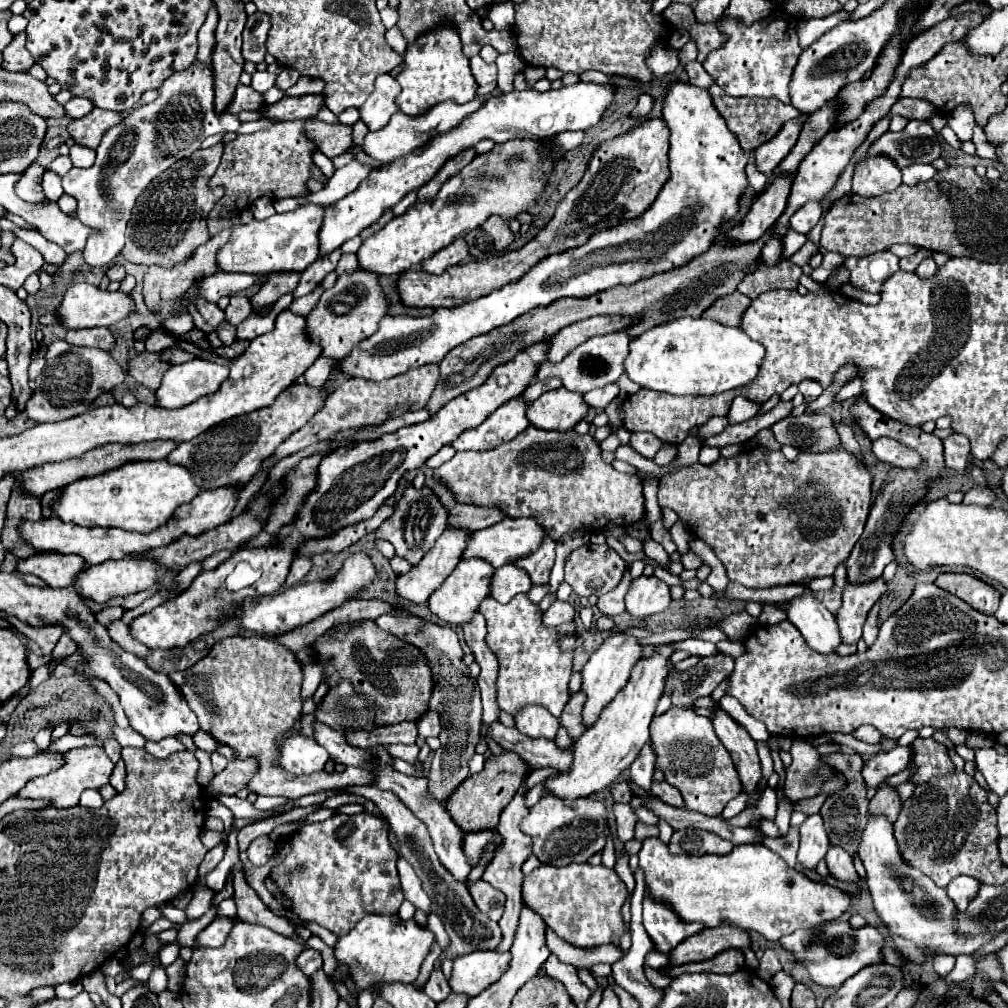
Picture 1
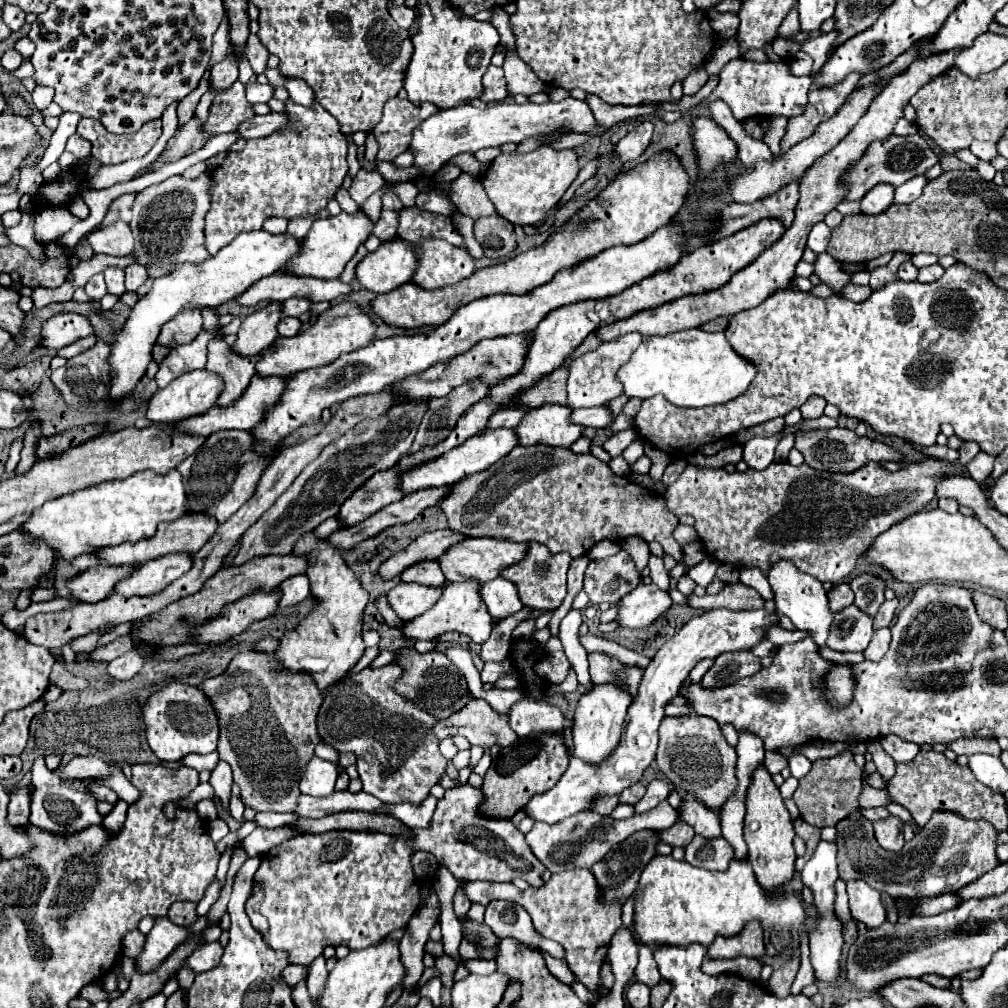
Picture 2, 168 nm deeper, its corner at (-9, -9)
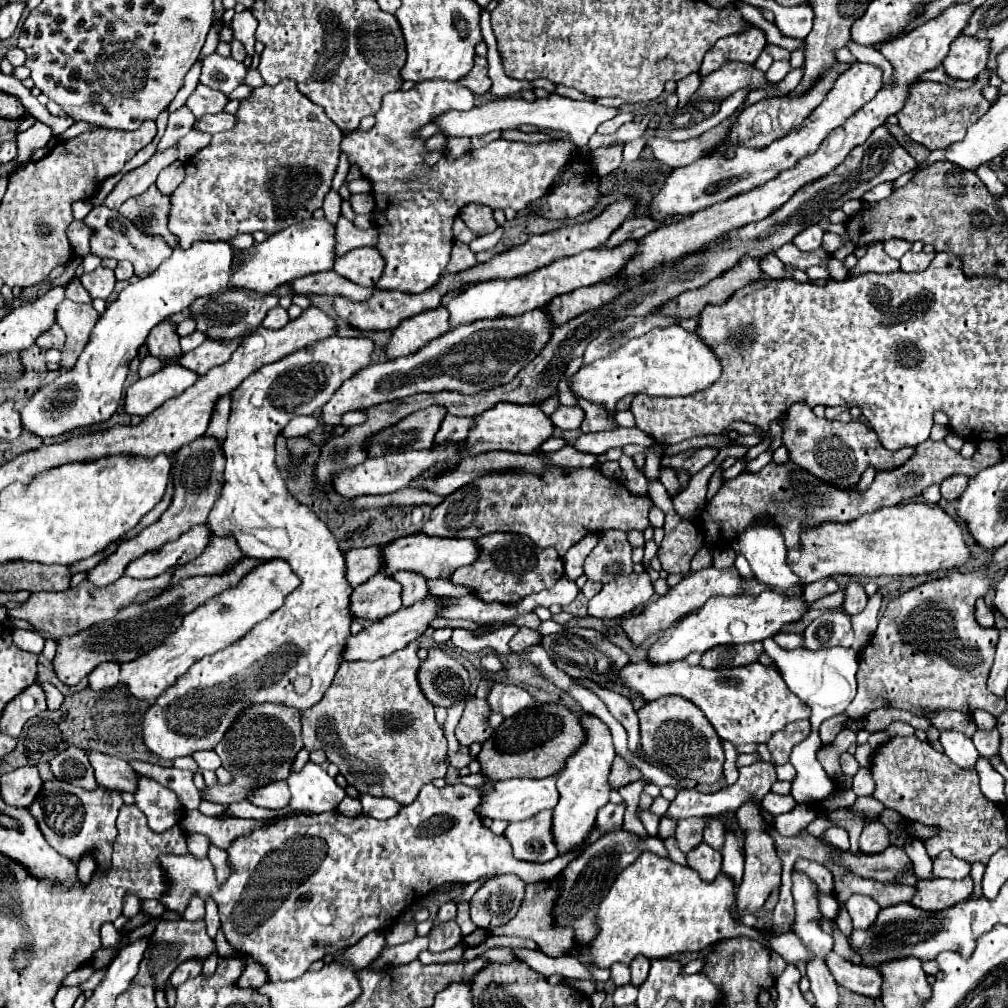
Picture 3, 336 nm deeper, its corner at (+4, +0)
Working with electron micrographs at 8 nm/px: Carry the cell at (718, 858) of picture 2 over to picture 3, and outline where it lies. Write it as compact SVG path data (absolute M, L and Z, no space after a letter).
M701 843L687 855L687 863L707 883L711 883L721 873L721 853L705 843Z

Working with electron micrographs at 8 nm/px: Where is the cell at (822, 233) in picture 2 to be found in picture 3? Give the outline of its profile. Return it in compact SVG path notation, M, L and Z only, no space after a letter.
M811 225L805 231L801 231L793 243L797 249L801 251L815 251L821 247L821 239L823 239L823 229L819 225Z

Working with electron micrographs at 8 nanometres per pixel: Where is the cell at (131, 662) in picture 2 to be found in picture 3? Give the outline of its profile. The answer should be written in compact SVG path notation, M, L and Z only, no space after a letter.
M101 663L95 671L89 673L87 679L93 691L113 689L119 683L119 663Z

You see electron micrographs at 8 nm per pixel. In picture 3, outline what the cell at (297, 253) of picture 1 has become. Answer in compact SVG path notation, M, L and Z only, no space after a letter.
M199 241L189 249L177 247L157 271L125 287L117 301L113 301L99 317L75 367L61 373L55 381L43 385L25 403L25 407L19 409L23 429L41 439L51 439L75 429L109 421L121 403L129 363L133 357L137 357L137 351L145 343L149 331L169 315L187 309L195 299L225 291L227 279L231 277L235 251L237 249L227 241Z

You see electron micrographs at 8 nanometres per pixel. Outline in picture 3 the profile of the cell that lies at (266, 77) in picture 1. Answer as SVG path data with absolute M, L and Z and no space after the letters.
M211 53L209 57L203 59L203 71L201 71L199 83L227 95L237 85L241 85L245 73L247 73L247 67L243 63L237 63L233 57Z

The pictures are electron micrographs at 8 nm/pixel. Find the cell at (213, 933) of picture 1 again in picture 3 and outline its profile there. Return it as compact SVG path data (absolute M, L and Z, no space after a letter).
M191 959L191 961L181 963L181 965L171 973L169 983L171 983L173 987L179 987L183 981L187 981L187 979L191 979L191 977L197 977L199 973L201 973L201 961Z

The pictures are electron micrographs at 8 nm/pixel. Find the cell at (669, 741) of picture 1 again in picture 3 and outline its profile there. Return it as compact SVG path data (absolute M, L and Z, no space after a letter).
M671 695L645 703L637 715L641 721L641 749L661 769L703 783L715 783L723 777L725 753L721 739L715 735L711 723L703 719L699 707L687 703L687 699L679 699L679 695Z

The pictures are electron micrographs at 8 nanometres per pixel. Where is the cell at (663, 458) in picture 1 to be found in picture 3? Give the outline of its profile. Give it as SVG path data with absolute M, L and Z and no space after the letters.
M669 469L661 471L661 483L665 485L665 489L675 497L679 493L679 479L675 473L669 473Z

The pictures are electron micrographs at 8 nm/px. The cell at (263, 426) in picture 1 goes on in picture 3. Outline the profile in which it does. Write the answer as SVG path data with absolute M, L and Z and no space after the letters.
M199 437L193 443L187 443L179 451L179 457L175 463L175 495L173 495L169 509L159 517L159 521L145 527L137 537L127 539L111 557L107 557L95 569L91 569L89 581L95 583L97 587L115 583L123 575L125 567L139 555L143 555L147 551L155 551L161 545L165 545L167 541L175 541L179 535L183 535L183 531L189 531L189 527L193 527L193 525L207 523L209 511L213 509L213 505L219 499L219 493L223 489L223 469L225 469L223 463L225 463L225 455L215 439Z

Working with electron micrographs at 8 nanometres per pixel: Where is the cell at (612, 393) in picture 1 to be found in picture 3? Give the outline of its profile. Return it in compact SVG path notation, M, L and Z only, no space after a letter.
M559 405L557 411L551 415L551 421L559 429L579 429L583 421L583 409L581 407L563 407Z

